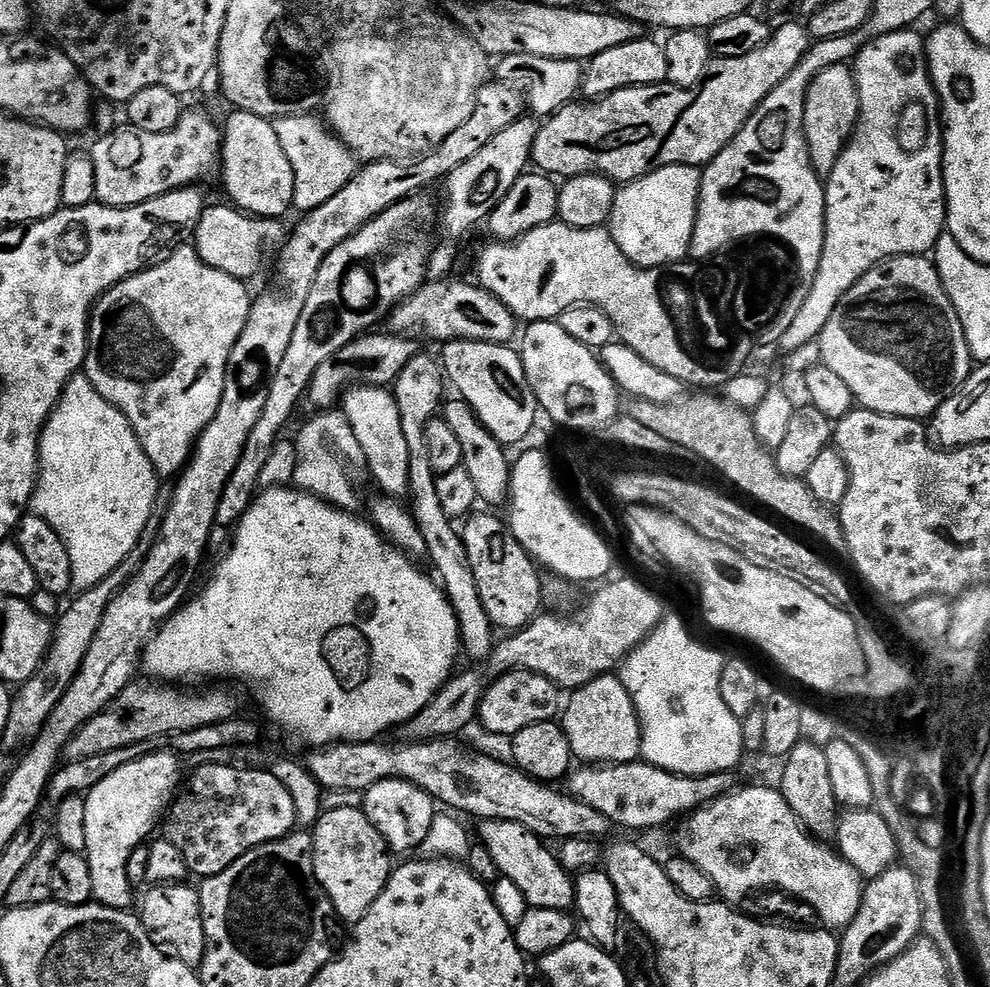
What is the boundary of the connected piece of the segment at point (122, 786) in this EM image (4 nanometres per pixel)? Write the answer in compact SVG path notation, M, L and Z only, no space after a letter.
M155 752L146 758L138 758L138 762L130 762L114 774L109 774L98 782L84 796L86 806L86 846L83 855L90 866L90 878L94 885L92 900L97 904L104 904L107 908L131 909L132 892L134 885L128 877L128 863L130 854L141 847L153 835L152 831L161 827L162 821L172 806L182 787L182 775L180 776L181 757L174 752Z

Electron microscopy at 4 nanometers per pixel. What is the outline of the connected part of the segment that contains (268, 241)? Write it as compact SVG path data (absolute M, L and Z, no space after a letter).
M231 203L205 207L194 233L194 247L198 258L230 278L252 282L267 262L268 256L275 257L286 240L286 228L280 220L261 220L240 211Z

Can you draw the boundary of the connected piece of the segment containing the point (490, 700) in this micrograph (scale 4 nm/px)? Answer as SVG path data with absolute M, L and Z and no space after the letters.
M523 670L508 671L492 681L492 685L485 690L479 707L478 724L496 736L514 737L518 730L526 730L526 726L556 720L562 712L560 695L561 689L542 674Z

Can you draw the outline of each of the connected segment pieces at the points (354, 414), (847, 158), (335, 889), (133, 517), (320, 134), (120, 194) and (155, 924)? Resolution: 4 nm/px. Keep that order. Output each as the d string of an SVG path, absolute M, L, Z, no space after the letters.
M353 386L343 393L342 411L350 422L350 430L354 430L354 438L360 447L359 455L364 456L372 476L381 493L385 496L397 498L407 497L410 486L410 449L406 447L406 438L402 434L402 418L396 405L396 397L388 388L370 388L367 386Z
M905 30L879 36L877 40L869 40L854 57L854 71L856 85L858 86L858 98L860 99L860 120L852 132L852 137L848 140L848 145L842 150L834 170L826 178L824 185L824 253L822 254L822 262L818 266L818 274L806 294L806 302L802 302L802 310L798 310L798 314L794 314L786 334L782 334L779 347L784 348L785 353L793 352L798 350L800 346L819 341L822 330L826 330L826 322L830 322L830 314L834 314L838 302L875 264L880 264L889 256L923 256L931 253L932 247L936 245L938 238L946 230L948 201L944 198L942 117L940 114L940 99L936 97L936 87L932 85L932 73L928 71L925 37L923 35L919 36L916 30Z
M358 809L330 810L320 816L316 832L311 833L314 842L314 874L322 890L336 907L337 917L348 926L355 926L374 906L388 884L394 867L393 853L388 843L374 830L374 822Z
M77 374L68 383L52 417L44 423L40 435L40 475L32 494L31 511L54 526L54 534L66 542L72 567L72 587L77 593L98 586L136 548L146 526L154 519L158 479L146 450L142 450L136 431L128 419L116 409L90 382L86 374Z
M315 115L287 116L281 120L273 120L274 131L282 142L282 150L286 150L286 158L290 158L290 166L294 166L294 205L301 213L322 206L322 202L334 198L346 182L358 170L358 161L352 151L342 143L335 132L323 123L316 121Z
M189 107L178 126L166 134L146 134L131 126L125 132L113 130L99 137L90 155L94 162L96 200L111 208L138 206L150 198L199 185L199 180L217 175L221 167L222 132L208 112Z
M181 882L179 884L157 884L149 887L148 893L144 896L144 901L140 904L138 915L144 924L146 934L154 946L158 946L162 951L180 960L186 966L199 969L201 962L206 954L206 934L202 926L202 910L200 909L200 894L195 887L191 888L191 883Z

